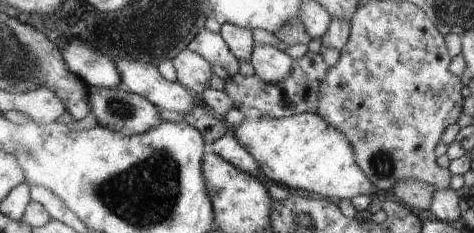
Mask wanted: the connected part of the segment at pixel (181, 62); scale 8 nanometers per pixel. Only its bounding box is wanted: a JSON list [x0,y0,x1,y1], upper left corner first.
[172,47,213,95]

